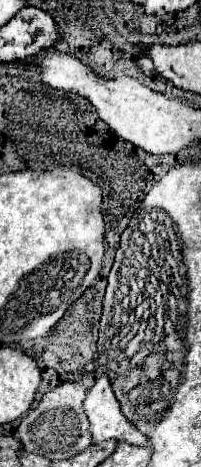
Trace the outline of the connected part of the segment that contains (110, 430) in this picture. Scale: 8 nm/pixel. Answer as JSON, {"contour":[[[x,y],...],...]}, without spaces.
{"contour":[[[100,376],[96,384],[88,390],[84,400],[84,412],[90,422],[90,434],[94,444],[104,440],[116,440],[144,448],[150,446],[146,436],[138,432],[120,412],[120,404],[112,392],[108,376]]]}

